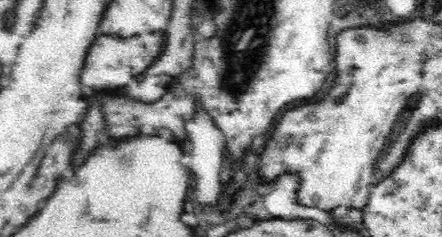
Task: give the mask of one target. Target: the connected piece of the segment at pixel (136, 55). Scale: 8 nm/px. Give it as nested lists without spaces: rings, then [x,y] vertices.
[[[164,31],[144,32],[140,35],[122,37],[114,34],[100,34],[86,53],[80,80],[82,84],[90,86],[97,93],[119,92],[129,83],[133,76],[142,74],[150,65],[160,57],[165,44]]]

